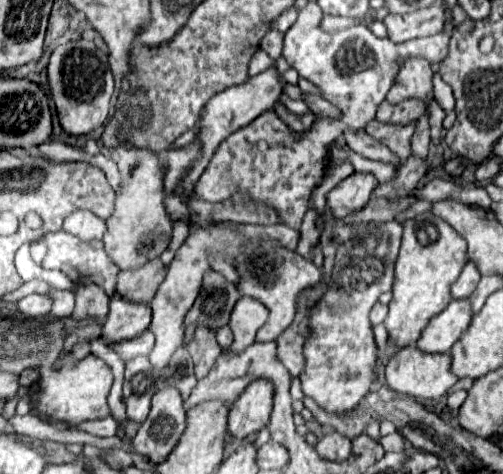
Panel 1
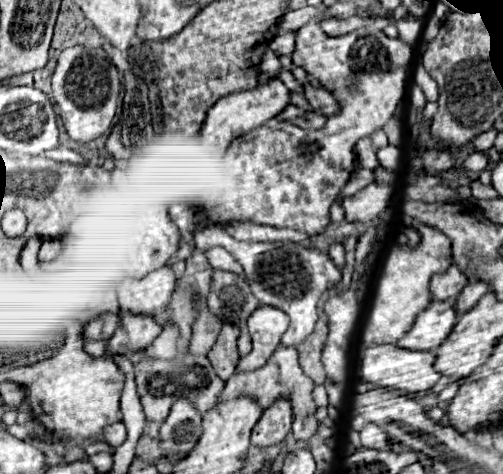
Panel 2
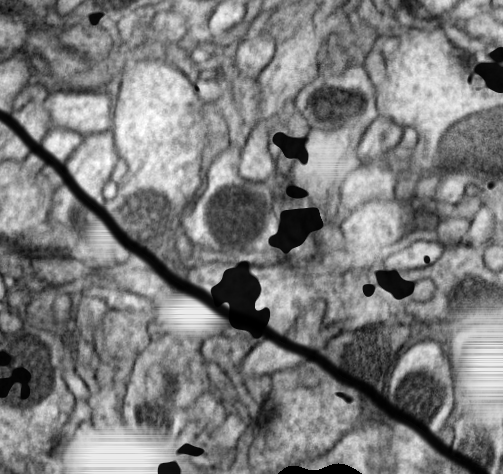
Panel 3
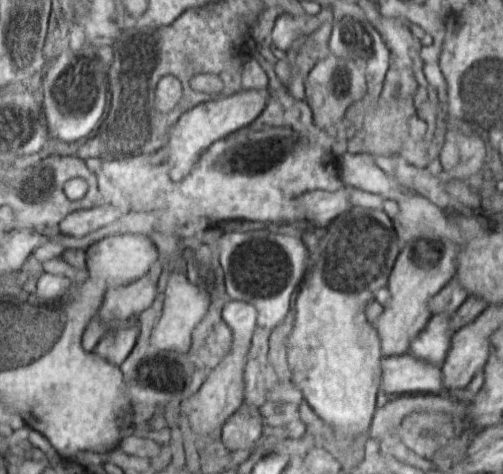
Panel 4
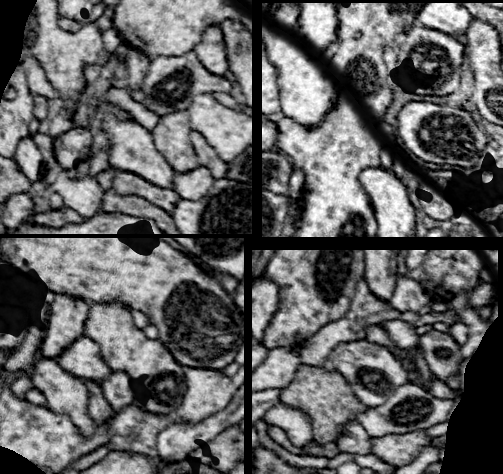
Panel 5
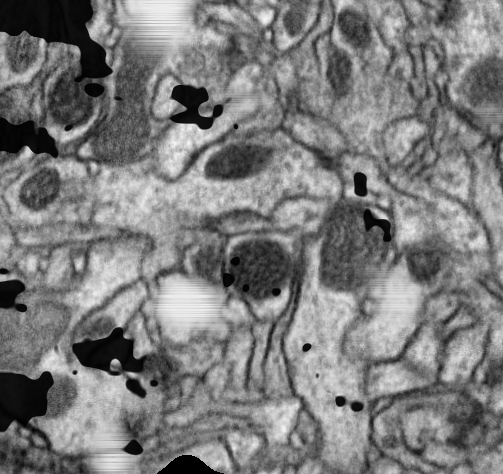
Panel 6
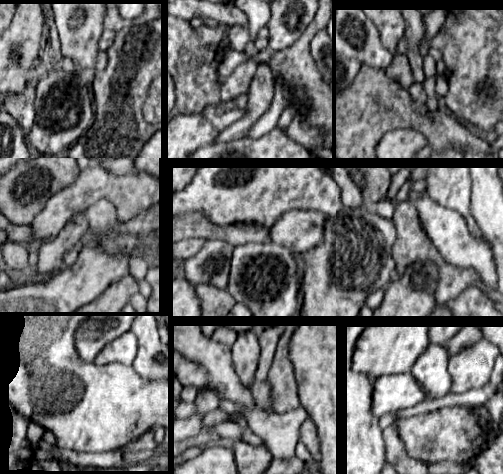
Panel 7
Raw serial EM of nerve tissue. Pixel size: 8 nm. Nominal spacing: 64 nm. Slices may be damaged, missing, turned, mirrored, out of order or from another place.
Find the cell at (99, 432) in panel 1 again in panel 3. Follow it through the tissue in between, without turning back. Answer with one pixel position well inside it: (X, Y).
(385, 43)

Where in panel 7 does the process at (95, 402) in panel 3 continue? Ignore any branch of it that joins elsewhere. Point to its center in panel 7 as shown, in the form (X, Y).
(389, 20)

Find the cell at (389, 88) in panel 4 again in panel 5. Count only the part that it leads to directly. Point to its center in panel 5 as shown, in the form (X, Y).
(354, 439)

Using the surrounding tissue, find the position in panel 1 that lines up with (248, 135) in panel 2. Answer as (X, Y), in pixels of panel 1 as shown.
(236, 132)

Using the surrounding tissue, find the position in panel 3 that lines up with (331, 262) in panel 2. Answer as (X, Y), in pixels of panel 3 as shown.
(188, 229)

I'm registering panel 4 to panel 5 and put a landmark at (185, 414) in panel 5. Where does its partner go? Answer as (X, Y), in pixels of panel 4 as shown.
(442, 232)

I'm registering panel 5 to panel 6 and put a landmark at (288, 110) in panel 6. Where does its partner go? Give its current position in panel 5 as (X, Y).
(362, 321)

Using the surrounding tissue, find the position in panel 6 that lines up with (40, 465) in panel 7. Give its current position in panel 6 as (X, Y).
(32, 469)

